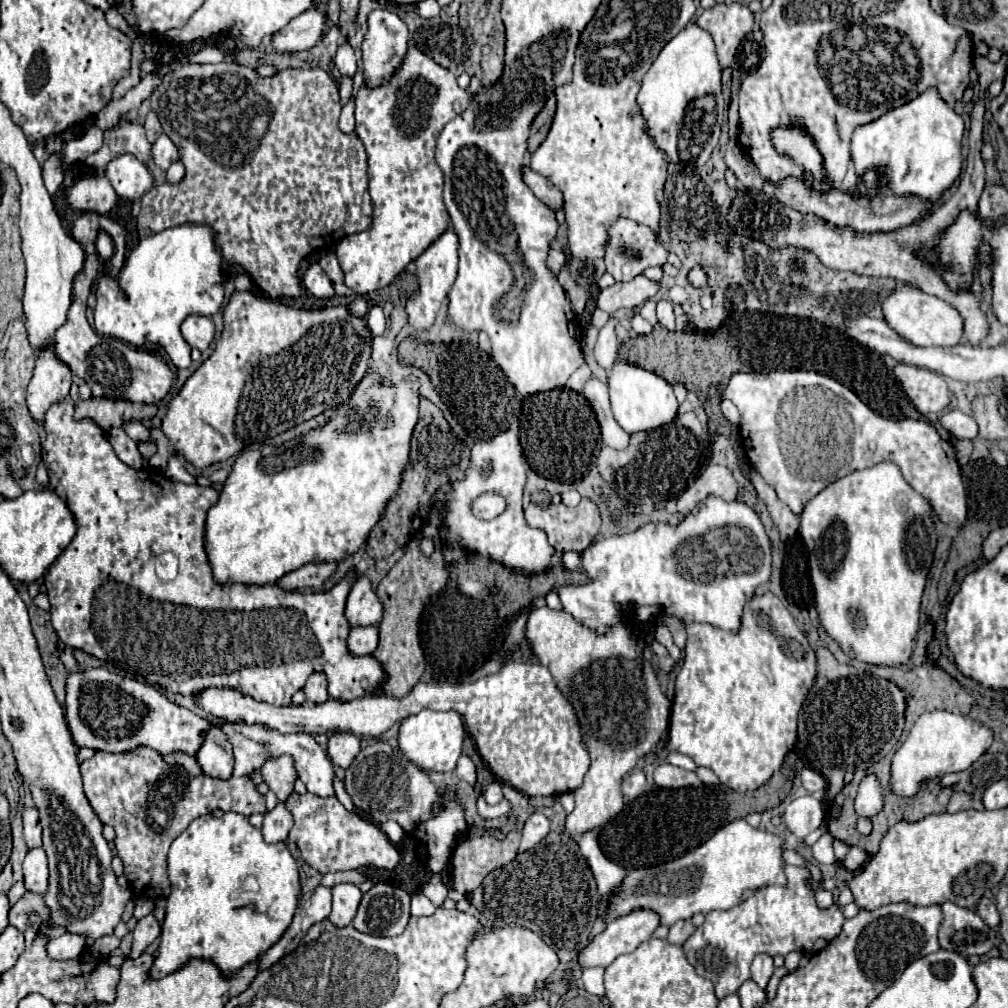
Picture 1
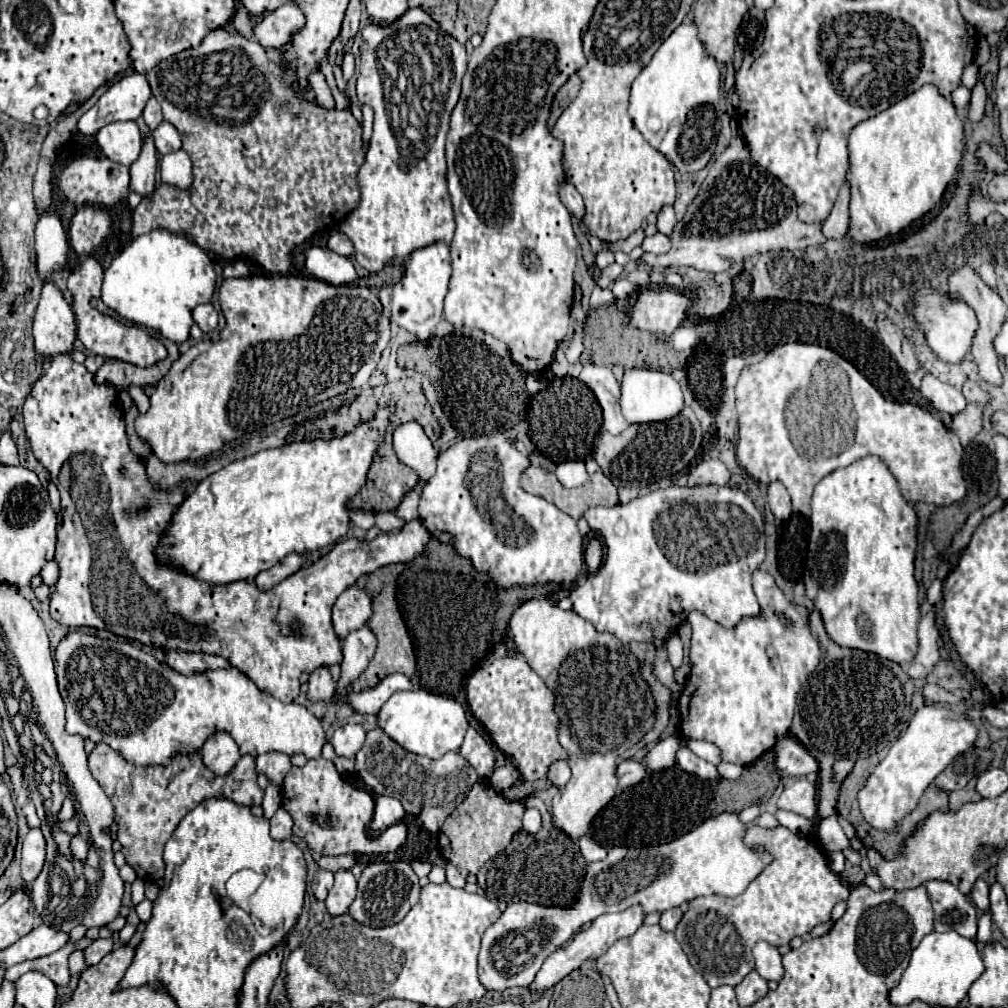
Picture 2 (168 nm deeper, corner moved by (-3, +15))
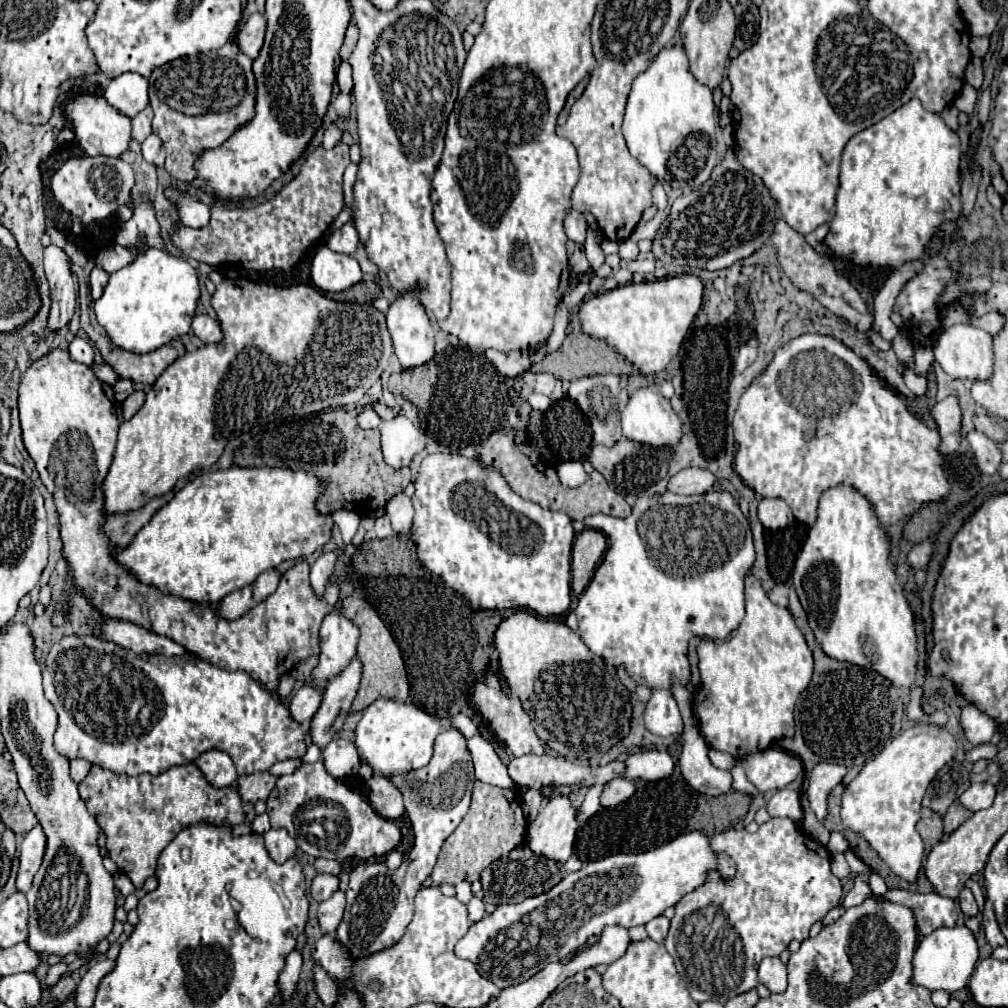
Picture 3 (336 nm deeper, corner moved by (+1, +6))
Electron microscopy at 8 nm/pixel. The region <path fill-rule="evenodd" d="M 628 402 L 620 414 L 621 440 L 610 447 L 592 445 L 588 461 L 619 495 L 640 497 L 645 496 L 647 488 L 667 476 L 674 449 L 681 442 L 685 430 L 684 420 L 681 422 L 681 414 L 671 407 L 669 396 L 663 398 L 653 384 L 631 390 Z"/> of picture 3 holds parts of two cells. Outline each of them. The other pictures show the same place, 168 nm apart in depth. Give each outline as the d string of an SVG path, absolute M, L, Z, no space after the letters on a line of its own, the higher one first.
M654 385L638 387L630 392L628 404L623 409L621 416L621 427L624 438L639 444L647 444L653 448L673 448L681 442L683 436L684 420L681 422L681 414L671 407L669 396L661 396L661 392L655 390Z
M622 437L614 446L592 445L588 461L598 475L603 475L608 486L619 495L640 497L645 496L647 488L651 488L667 476L673 457L673 448L653 448Z

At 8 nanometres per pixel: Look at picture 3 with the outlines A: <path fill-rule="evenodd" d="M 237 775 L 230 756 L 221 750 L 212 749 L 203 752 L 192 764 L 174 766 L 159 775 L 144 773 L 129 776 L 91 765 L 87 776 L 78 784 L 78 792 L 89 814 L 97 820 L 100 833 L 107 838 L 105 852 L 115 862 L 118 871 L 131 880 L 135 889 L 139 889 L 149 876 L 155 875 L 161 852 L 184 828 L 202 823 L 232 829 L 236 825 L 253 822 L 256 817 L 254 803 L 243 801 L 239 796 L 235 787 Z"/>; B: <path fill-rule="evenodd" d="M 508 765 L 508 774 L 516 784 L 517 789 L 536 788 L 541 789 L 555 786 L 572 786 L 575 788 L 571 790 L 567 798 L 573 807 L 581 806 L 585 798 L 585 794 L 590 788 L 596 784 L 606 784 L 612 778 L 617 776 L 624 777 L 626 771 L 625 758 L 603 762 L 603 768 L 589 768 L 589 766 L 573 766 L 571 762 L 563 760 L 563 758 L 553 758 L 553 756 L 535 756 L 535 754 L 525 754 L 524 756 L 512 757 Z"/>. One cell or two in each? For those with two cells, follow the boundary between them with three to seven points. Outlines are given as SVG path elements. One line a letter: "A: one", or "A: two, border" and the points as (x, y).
A: two, border (194, 763), (202, 775), (215, 788), (222, 788), (231, 784), (234, 786)
B: one

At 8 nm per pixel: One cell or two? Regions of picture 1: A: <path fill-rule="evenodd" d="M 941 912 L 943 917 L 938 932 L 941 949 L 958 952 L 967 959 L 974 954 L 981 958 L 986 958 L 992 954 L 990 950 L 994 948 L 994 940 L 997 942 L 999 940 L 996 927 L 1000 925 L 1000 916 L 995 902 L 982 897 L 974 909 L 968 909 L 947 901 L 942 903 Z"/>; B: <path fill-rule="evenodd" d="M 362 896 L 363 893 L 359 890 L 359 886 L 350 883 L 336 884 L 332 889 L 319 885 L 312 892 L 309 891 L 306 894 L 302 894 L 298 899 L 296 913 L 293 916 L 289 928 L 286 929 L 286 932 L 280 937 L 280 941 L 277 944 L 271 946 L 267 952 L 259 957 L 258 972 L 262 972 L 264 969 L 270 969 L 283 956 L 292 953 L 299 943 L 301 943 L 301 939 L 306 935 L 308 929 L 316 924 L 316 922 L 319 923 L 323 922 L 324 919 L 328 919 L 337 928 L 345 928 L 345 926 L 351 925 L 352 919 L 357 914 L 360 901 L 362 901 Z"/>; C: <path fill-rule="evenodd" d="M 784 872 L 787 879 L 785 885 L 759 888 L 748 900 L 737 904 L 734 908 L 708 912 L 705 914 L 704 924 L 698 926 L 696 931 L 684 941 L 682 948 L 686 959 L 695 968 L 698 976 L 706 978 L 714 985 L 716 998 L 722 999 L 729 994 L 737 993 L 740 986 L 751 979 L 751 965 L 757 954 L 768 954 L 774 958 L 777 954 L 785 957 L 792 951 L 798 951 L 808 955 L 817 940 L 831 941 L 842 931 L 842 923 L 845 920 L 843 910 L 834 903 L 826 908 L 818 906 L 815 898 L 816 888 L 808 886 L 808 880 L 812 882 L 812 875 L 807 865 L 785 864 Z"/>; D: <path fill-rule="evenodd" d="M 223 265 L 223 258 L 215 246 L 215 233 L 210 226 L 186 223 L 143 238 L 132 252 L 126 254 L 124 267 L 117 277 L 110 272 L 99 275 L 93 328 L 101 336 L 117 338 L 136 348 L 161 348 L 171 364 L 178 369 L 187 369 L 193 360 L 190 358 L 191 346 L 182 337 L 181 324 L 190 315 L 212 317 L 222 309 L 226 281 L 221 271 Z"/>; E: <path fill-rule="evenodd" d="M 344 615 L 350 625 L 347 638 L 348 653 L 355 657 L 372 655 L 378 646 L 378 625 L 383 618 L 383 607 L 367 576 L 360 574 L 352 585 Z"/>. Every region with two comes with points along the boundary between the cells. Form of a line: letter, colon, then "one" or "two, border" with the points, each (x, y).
A: two, border (974, 909), (988, 925), (995, 929)
B: two, border (331, 889), (331, 903), (327, 918)
C: one
D: one
E: two, border (377, 625), (357, 626), (350, 629)

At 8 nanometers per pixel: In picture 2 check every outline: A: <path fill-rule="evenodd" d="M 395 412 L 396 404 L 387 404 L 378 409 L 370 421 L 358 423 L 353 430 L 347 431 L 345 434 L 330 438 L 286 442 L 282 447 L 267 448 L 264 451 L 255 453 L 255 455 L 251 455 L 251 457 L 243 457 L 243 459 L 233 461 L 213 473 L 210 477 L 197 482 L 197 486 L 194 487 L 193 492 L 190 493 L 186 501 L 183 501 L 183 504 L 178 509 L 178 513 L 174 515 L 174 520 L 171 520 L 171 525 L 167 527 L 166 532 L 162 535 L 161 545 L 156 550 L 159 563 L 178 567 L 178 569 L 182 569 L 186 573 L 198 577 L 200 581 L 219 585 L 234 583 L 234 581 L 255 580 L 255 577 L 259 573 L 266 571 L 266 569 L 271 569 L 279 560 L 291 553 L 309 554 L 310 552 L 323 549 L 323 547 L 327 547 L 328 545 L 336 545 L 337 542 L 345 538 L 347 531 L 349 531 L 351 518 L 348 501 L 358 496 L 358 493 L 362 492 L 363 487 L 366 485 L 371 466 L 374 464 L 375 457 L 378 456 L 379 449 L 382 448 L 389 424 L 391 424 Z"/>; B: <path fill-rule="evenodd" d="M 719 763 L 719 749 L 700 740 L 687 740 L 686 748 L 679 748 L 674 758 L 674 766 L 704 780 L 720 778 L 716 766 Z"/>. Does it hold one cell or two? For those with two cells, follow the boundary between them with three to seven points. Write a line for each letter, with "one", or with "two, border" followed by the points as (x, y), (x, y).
A: one
B: two, border (686, 748), (701, 758), (715, 766)

